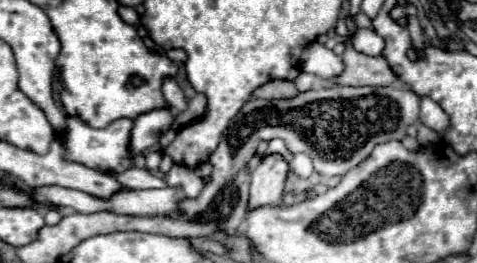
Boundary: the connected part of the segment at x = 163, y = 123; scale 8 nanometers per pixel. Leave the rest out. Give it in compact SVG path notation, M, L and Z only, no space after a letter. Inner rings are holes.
M169 107L165 109L153 109L137 117L133 133L131 133L131 155L145 151L159 143L159 137L169 131L173 125L173 111Z

